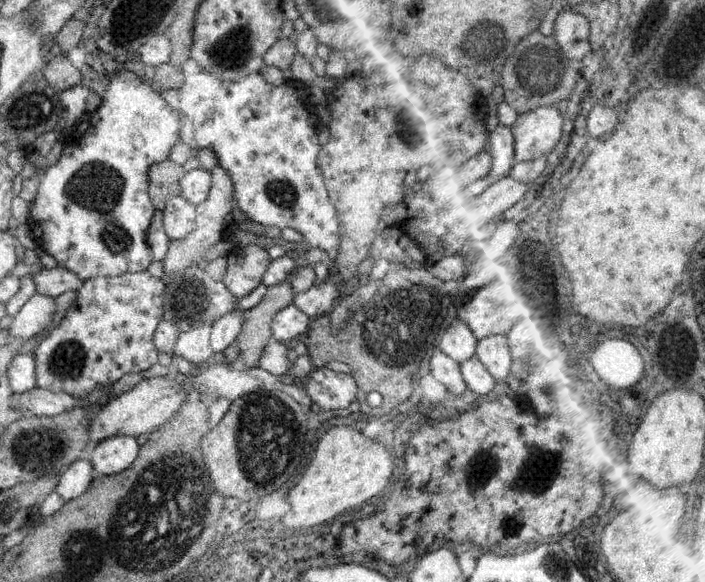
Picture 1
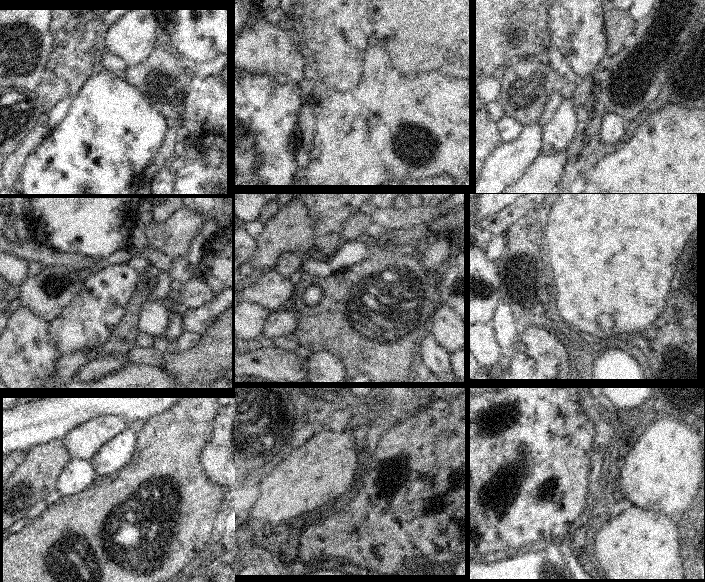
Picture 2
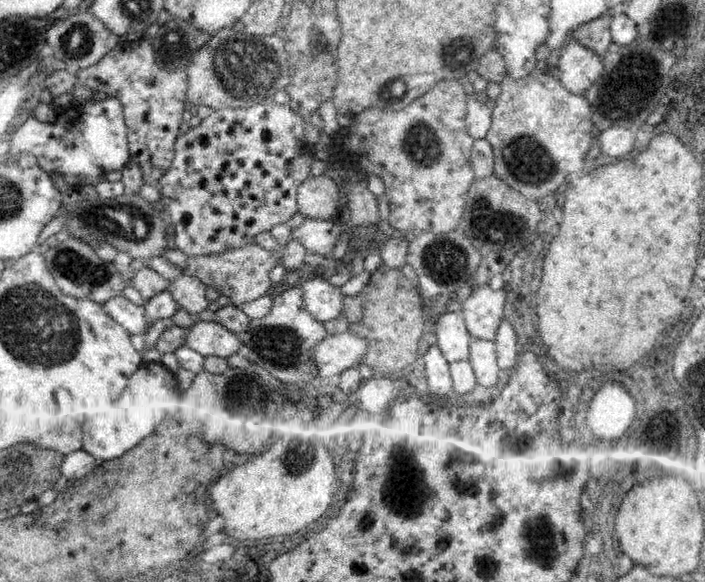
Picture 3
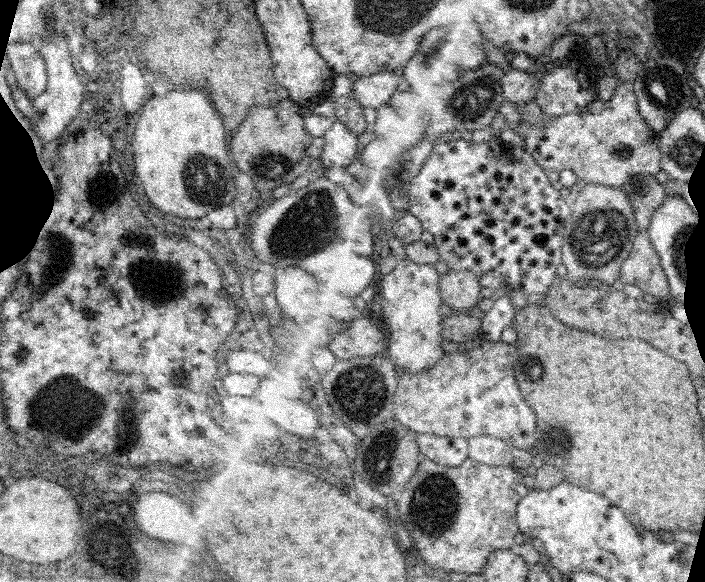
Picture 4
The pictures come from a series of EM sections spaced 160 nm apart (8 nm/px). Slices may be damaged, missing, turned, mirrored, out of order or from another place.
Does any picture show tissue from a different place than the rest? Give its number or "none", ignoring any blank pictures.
none

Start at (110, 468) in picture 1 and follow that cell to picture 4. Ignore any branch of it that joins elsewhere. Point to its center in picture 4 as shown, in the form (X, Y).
(285, 26)

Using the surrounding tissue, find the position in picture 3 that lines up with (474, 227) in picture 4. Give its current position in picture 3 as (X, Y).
(258, 191)

